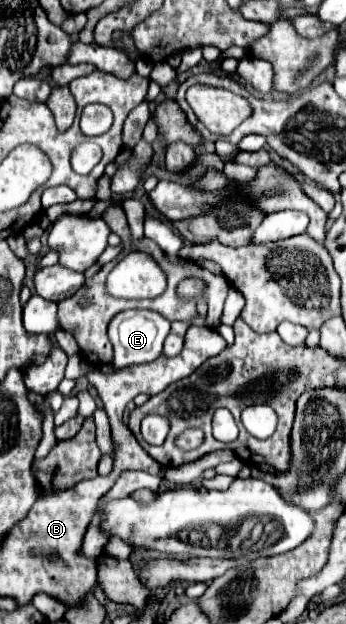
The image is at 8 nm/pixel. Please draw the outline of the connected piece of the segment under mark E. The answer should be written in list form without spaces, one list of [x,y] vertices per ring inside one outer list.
[[[122,311],[122,313],[118,313],[108,325],[108,337],[114,345],[114,359],[110,361],[110,365],[116,369],[124,369],[128,365],[154,361],[156,357],[162,355],[162,343],[168,333],[170,333],[170,321],[164,319],[160,313],[154,313],[154,311]]]

